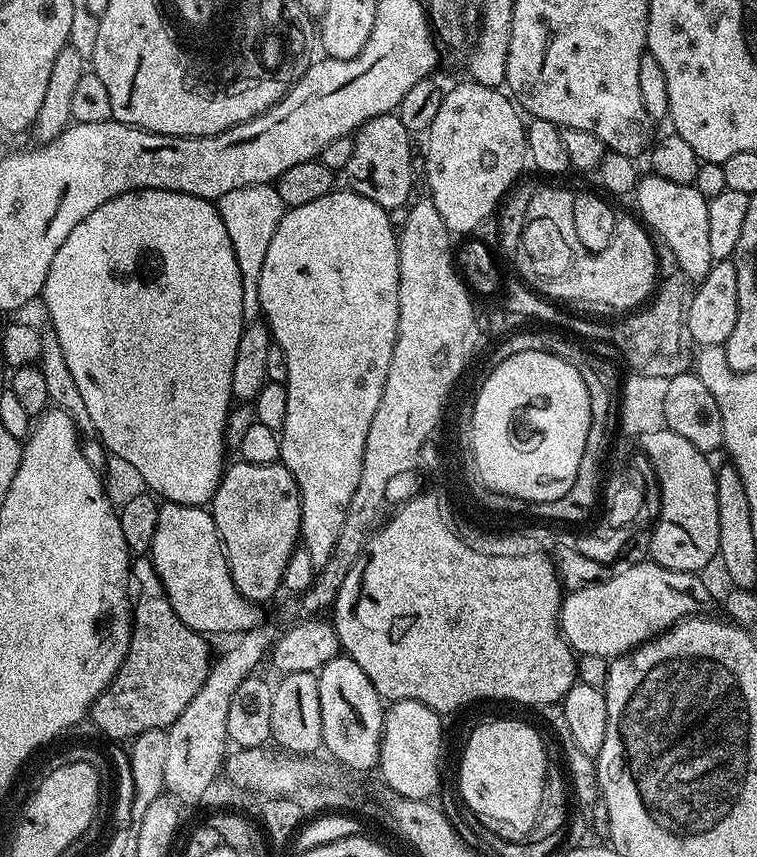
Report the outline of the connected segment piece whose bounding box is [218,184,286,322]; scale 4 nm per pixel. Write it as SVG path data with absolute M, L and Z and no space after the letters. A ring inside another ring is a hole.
M255 184L230 190L230 194L226 194L218 202L218 207L222 222L226 226L226 234L230 234L230 242L238 258L238 270L242 274L244 319L248 322L259 321L262 313L258 298L258 278L262 278L262 262L266 262L270 238L274 238L274 230L278 230L278 222L282 222L284 217L284 203L282 198L278 198L278 190L272 184Z

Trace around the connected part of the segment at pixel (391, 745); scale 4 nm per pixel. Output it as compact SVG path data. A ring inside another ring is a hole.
M397 700L384 713L384 733L380 743L378 773L385 780L387 791L411 800L428 800L440 784L440 747L444 744L444 728L440 725L441 713L430 706L413 700Z

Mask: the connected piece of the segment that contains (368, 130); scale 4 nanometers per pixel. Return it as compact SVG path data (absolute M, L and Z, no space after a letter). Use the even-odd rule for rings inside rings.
M396 114L367 120L351 137L350 162L342 170L343 175L348 175L347 187L385 210L407 205L412 192L412 140Z

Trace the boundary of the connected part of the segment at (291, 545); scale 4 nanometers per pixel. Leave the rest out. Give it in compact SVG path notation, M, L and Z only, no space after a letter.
M229 463L210 501L210 511L228 557L234 586L253 602L268 600L284 583L286 562L297 551L300 491L284 465Z

